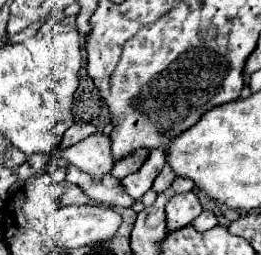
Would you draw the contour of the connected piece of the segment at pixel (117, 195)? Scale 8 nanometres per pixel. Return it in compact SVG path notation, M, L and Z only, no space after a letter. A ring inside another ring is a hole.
M72 167L68 169L66 181L78 185L90 199L106 206L129 208L134 205L134 199L124 191L122 183L110 173L102 178L102 183L94 183L86 173L80 173L76 167Z

